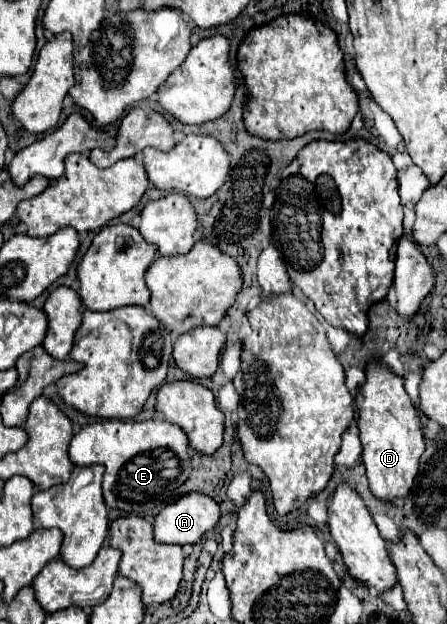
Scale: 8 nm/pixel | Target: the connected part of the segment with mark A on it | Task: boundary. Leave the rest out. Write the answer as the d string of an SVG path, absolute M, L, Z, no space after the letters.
M188 493L168 503L154 517L154 537L160 543L196 543L206 531L218 523L218 503L208 495Z

